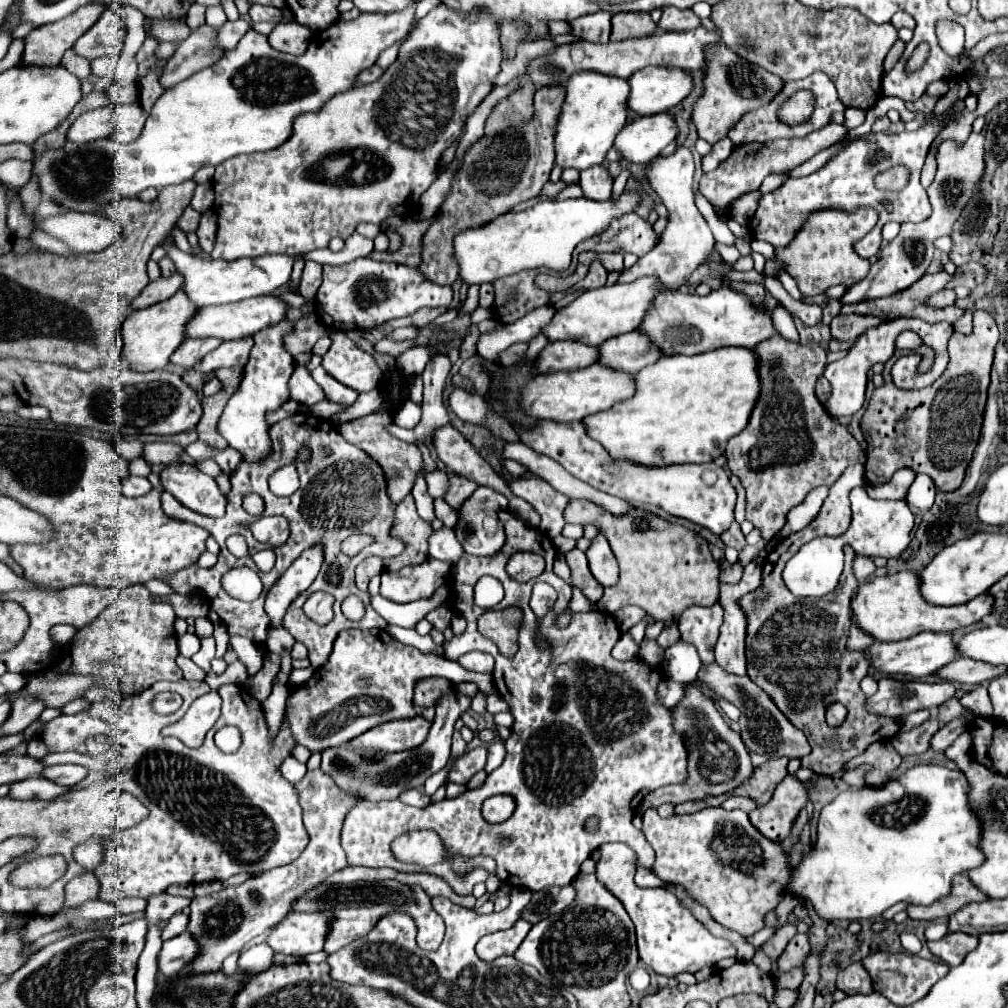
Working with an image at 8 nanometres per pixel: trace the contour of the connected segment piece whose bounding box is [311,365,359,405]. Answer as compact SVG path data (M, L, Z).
M319 365L317 369L313 369L311 371L311 375L313 375L313 379L323 387L323 391L327 393L327 399L329 401L335 401L335 403L345 403L345 405L349 405L351 401L355 401L357 399L357 391L353 391L353 389L349 389L349 387L345 387L345 385L341 385L339 381L335 381L335 379L331 379L331 375L329 373L325 373L325 369Z

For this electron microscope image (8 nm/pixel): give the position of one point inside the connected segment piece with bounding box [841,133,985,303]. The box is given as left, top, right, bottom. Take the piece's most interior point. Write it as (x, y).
(905, 259)

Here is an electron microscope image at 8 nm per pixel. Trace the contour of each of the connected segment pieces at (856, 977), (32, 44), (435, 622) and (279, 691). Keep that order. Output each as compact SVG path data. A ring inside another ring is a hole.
M853 963L839 973L837 989L845 991L847 995L855 995L855 993L867 995L873 991L873 981L867 969L863 967L863 963Z
M85 5L63 21L35 27L25 39L23 63L39 67L57 67L63 53L71 49L73 43L95 25L103 11L105 5Z
M437 607L437 609L429 611L429 613L425 615L425 619L427 619L435 629L443 631L443 629L449 627L449 623L451 623L451 615L453 615L453 613L451 613L449 609L445 609L445 607Z
M276 678L273 680L272 685L274 686L272 686L271 695L262 703L271 737L279 730L289 694L287 686L280 684Z

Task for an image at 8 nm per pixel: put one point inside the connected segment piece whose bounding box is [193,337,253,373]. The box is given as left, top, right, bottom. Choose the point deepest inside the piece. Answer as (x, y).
(232, 353)

